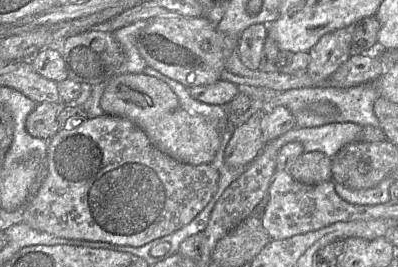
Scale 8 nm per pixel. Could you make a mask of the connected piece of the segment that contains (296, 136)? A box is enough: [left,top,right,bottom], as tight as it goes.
[270,122,362,159]

